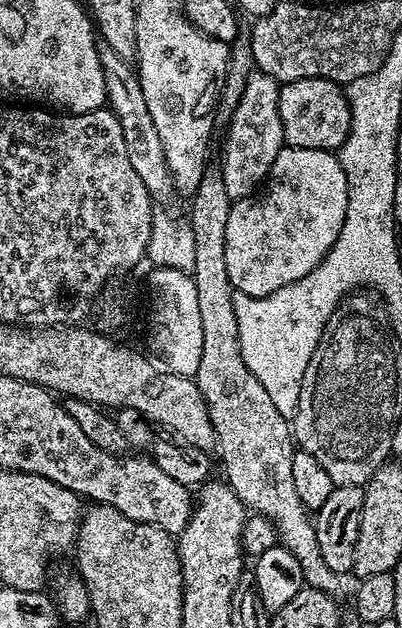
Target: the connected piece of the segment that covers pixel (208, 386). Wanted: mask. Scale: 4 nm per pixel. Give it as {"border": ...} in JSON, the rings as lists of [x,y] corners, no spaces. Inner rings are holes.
{"border":[[[206,173],[201,179],[201,184],[197,187],[197,192],[191,196],[189,207],[189,223],[187,219],[187,231],[192,235],[195,241],[195,257],[193,258],[193,270],[191,272],[193,280],[195,281],[195,290],[199,296],[199,318],[203,321],[203,354],[199,360],[199,369],[196,373],[197,388],[203,397],[203,401],[209,410],[209,423],[213,426],[213,433],[215,436],[215,449],[221,453],[221,463],[225,466],[225,475],[223,475],[224,482],[229,484],[229,488],[237,494],[239,501],[250,512],[267,517],[275,525],[279,536],[280,546],[286,547],[291,553],[295,553],[295,561],[299,561],[299,565],[303,569],[303,577],[305,578],[308,586],[317,588],[321,591],[328,593],[336,592],[337,583],[339,583],[339,576],[331,569],[327,569],[327,564],[323,561],[323,553],[319,553],[319,541],[317,540],[317,528],[314,520],[311,518],[310,512],[303,505],[303,501],[299,501],[299,492],[295,490],[295,480],[291,474],[291,457],[295,450],[295,440],[291,430],[290,420],[283,417],[283,413],[279,413],[279,409],[275,409],[275,401],[271,401],[271,393],[267,393],[267,389],[263,389],[263,385],[259,385],[259,381],[255,377],[255,373],[251,373],[251,369],[247,369],[247,361],[243,361],[243,353],[239,345],[239,321],[235,321],[235,301],[234,289],[231,281],[227,277],[227,213],[231,206],[231,200],[227,189],[223,189],[223,181],[220,174]]]}

